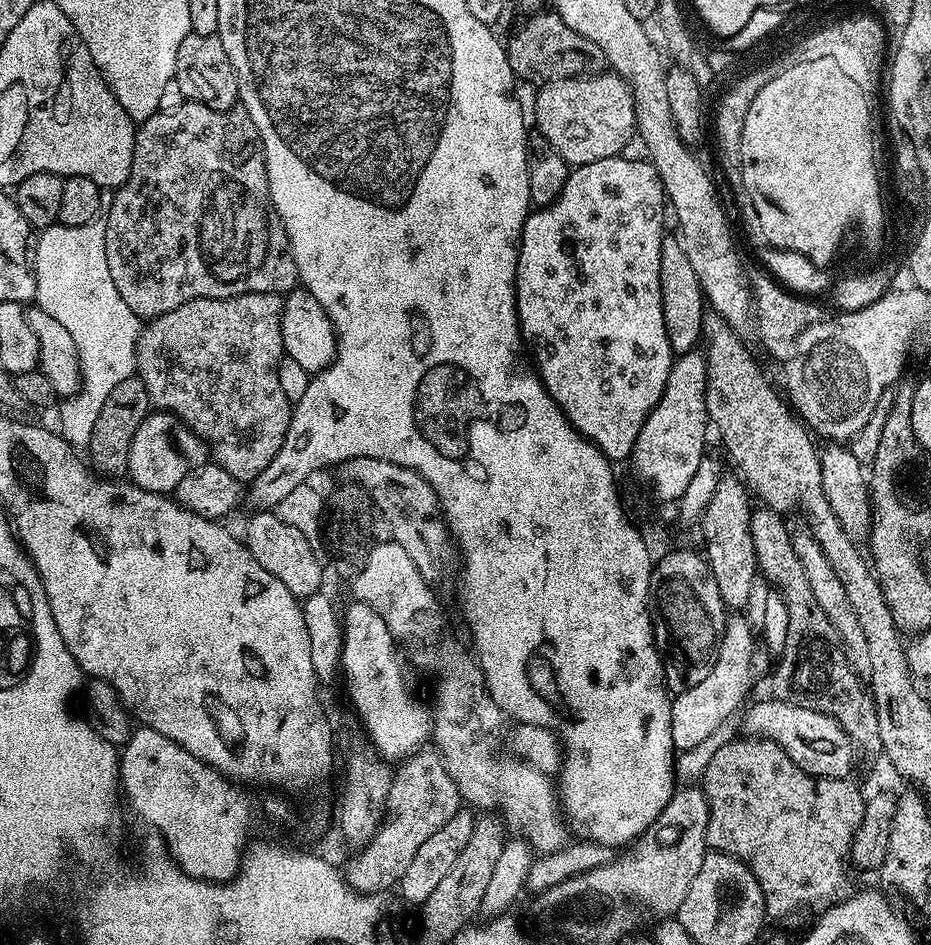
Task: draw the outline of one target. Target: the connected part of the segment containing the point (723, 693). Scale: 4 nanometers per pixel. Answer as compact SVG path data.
M736 614L729 619L728 623L724 625L724 636L720 640L720 653L718 654L718 658L714 662L714 670L710 670L710 678L706 678L702 682L698 682L698 686L690 686L690 690L686 690L685 692L678 692L675 693L671 697L672 701L672 746L673 749L679 750L681 753L688 754L691 753L693 750L699 749L696 748L699 744L704 744L707 742L708 739L711 738L712 735L715 734L716 731L719 730L720 727L723 726L724 723L727 722L728 719L731 718L732 715L735 714L736 711L739 713L741 711L740 703L743 702L744 699L748 696L748 691L752 688L752 683L756 680L756 640L758 644L758 636L752 633L752 628L750 625L747 624L746 621L743 620L743 615Z

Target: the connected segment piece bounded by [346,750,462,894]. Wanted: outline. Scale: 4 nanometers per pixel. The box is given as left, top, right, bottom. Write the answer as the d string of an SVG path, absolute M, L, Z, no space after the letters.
M435 751L415 752L397 768L400 769L396 774L394 772L389 783L386 815L380 829L372 841L347 861L346 879L353 892L384 894L387 888L395 889L402 874L406 874L406 869L410 867L414 854L418 854L422 842L426 842L426 838L446 826L446 822L461 811L458 786Z

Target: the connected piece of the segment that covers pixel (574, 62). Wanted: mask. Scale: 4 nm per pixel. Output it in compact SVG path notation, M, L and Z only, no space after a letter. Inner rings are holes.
M554 10L533 13L523 26L518 27L505 43L505 52L513 75L535 87L568 80L576 76L599 75L605 71L605 55L594 42L587 41L571 30Z

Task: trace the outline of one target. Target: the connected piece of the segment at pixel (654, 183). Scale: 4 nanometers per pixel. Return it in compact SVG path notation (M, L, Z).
M627 155L611 156L610 158L602 158L598 162L590 162L573 167L566 178L566 186L562 186L562 190L558 194L558 198L552 204L546 204L537 207L535 210L529 211L526 222L520 231L520 247L518 249L518 262L516 263L516 313L520 319L520 335L523 336L525 345L532 348L531 359L534 361L534 367L540 373L540 380L544 384L545 390L550 394L550 398L554 398L554 402L564 411L564 417L569 420L587 440L597 444L602 450L602 454L613 462L619 460L627 461L632 455L632 447L638 438L638 434L642 430L642 426L646 422L646 418L654 410L654 406L658 406L658 402L662 398L662 394L666 390L666 382L670 378L670 370L674 363L674 353L670 346L670 338L666 334L666 318L662 310L662 290L660 289L660 263L662 262L662 242L666 235L664 229L664 208L666 212L666 197L664 194L664 183L658 178L656 168L647 159L627 160Z

